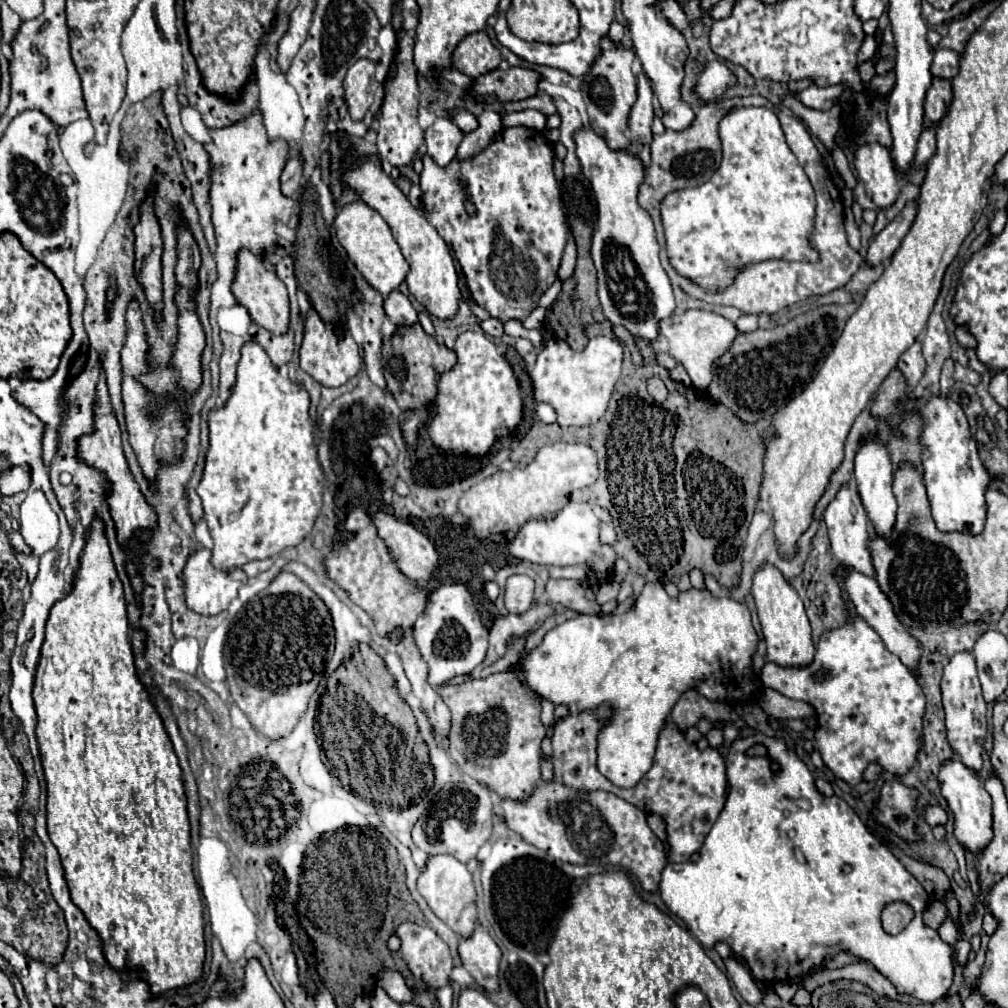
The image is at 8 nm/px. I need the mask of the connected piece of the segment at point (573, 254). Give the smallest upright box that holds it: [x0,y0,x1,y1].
[559,231,577,280]

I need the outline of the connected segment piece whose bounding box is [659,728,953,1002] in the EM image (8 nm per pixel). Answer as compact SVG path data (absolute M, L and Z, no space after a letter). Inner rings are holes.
M745 728L743 734L739 734L733 750L727 754L729 792L725 808L707 834L697 862L687 860L665 866L659 884L665 906L687 924L691 934L705 948L713 948L715 942L721 940L727 942L731 950L745 960L753 978L759 982L795 980L825 966L827 958L849 952L851 956L873 964L889 978L899 994L909 994L927 1002L935 988L933 998L943 998L945 992L937 992L937 988L947 988L949 992L953 984L953 948L939 938L937 930L923 924L923 910L931 896L889 848L865 828L845 800L837 796L825 798L817 792L811 772L805 770L807 766L789 752L783 738L767 738L753 728ZM771 760L781 764L777 776L769 768ZM759 778L767 782L757 784ZM797 798L803 798L807 808L801 808ZM797 850L803 858L797 858ZM895 900L911 904L915 918L911 920L911 926L897 936L889 936L881 928L881 910Z

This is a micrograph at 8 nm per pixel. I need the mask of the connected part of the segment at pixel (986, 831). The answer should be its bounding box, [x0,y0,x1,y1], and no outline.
[939,758,993,854]

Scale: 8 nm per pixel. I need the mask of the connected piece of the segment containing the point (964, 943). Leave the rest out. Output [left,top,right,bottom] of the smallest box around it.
[955,936,971,968]

